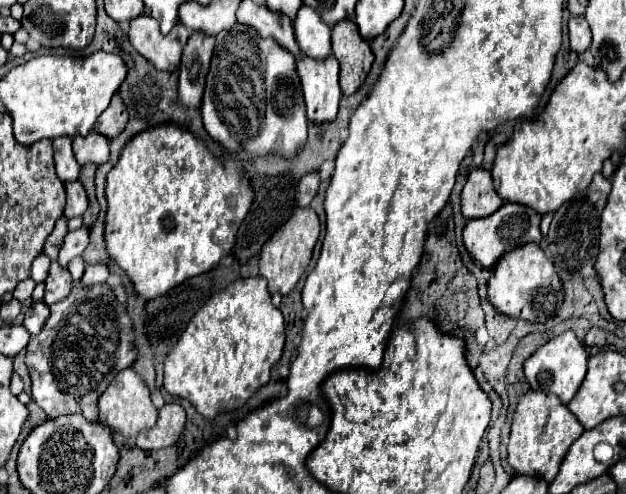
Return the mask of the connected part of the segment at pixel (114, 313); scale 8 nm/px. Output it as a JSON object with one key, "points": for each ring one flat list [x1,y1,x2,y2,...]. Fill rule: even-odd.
{"points":[[75,283,71,295,61,303,51,305,51,315,43,327,43,331,33,337,27,345,25,365,31,377,31,397,33,401,47,413,49,419,57,419,61,415,83,415,87,421,97,419,97,399,109,387,111,379,121,371,131,367,135,359,133,351,133,331,131,319,125,313,125,305,117,303,113,291,107,285,95,285,91,289,83,289]]}

